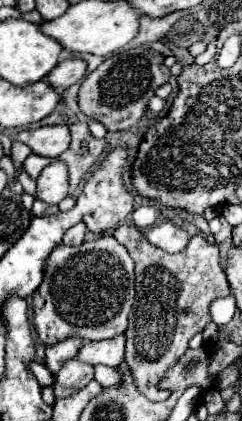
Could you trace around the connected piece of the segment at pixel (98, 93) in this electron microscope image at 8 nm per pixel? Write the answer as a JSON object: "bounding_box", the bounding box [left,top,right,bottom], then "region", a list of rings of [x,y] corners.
{"bounding_box":[78,47,170,131],"region":[[[136,47],[110,55],[96,71],[92,71],[80,87],[78,103],[90,119],[100,121],[108,131],[126,131],[140,121],[148,111],[148,101],[158,87],[168,83],[168,79],[170,69],[164,65],[164,57],[152,49]]]}

